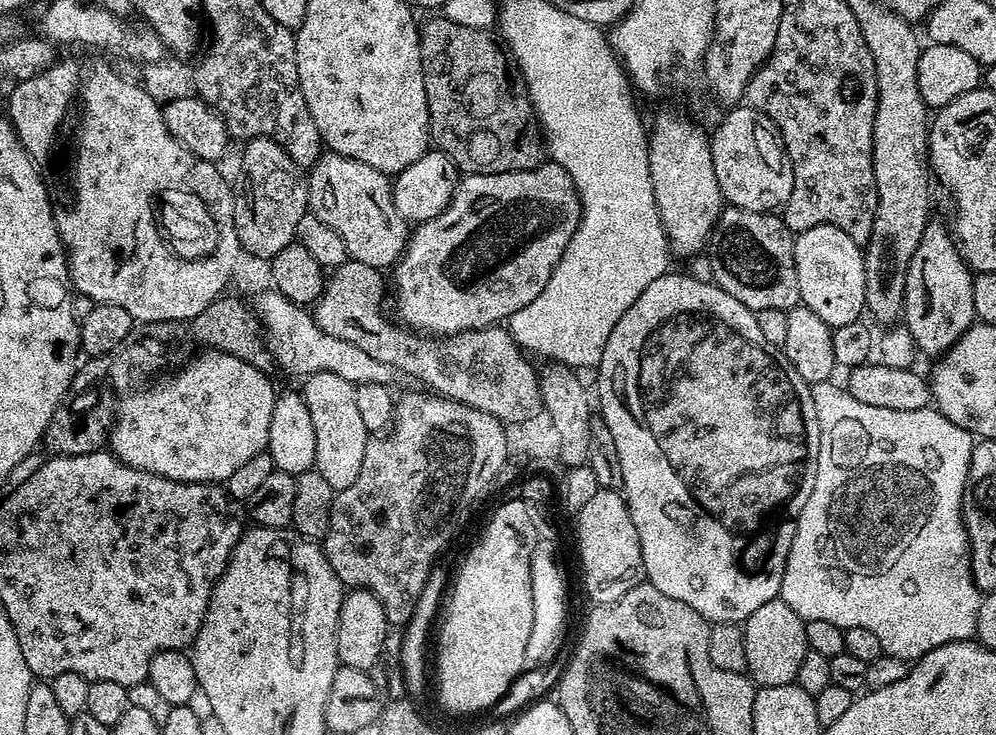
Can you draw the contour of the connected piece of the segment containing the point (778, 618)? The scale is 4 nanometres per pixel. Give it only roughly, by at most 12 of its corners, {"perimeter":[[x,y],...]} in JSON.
{"perimeter":[[782,599],[743,621],[747,675],[796,683],[805,620]]}

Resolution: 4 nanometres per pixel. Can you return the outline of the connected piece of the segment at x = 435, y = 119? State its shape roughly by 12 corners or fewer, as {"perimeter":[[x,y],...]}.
{"perimeter":[[419,25],[428,131],[464,174],[542,163],[491,31]]}

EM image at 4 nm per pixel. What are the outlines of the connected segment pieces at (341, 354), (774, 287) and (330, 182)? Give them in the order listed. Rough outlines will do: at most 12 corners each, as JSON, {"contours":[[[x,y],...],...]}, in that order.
{"contours":[[[275,290],[258,316],[278,368],[391,385],[396,368]],[[731,206],[706,245],[711,283],[742,306],[800,303],[794,234]],[[328,152],[307,178],[310,211],[351,259],[387,270],[410,224],[392,180]]]}

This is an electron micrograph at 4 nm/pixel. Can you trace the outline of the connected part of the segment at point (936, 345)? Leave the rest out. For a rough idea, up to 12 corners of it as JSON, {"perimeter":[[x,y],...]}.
{"perimeter":[[929,222],[906,270],[903,327],[939,357],[976,320],[974,273]]}

